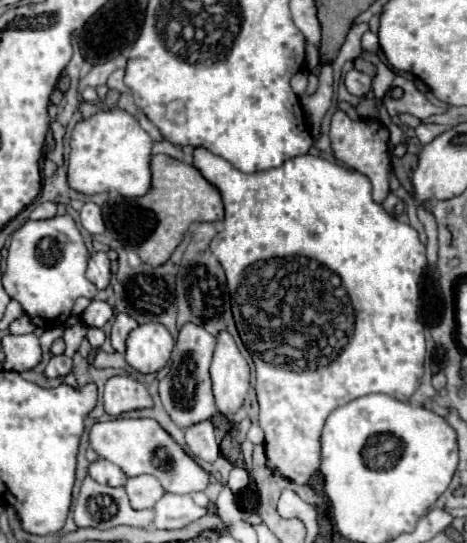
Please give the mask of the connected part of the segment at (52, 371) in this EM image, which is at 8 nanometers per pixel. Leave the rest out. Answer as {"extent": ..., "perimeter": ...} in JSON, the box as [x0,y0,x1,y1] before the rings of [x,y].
{"extent":[45,356,73,378],"perimeter":[[[55,356],[49,360],[49,366],[45,370],[45,376],[49,378],[63,378],[73,370],[73,360],[67,356]]]}

